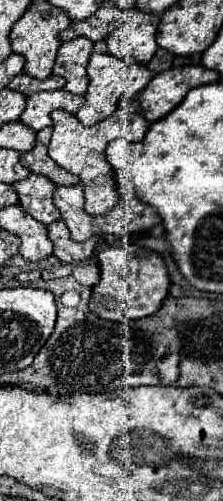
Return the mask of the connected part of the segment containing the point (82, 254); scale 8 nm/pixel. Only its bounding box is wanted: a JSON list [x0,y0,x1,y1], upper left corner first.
[51,226,97,262]

